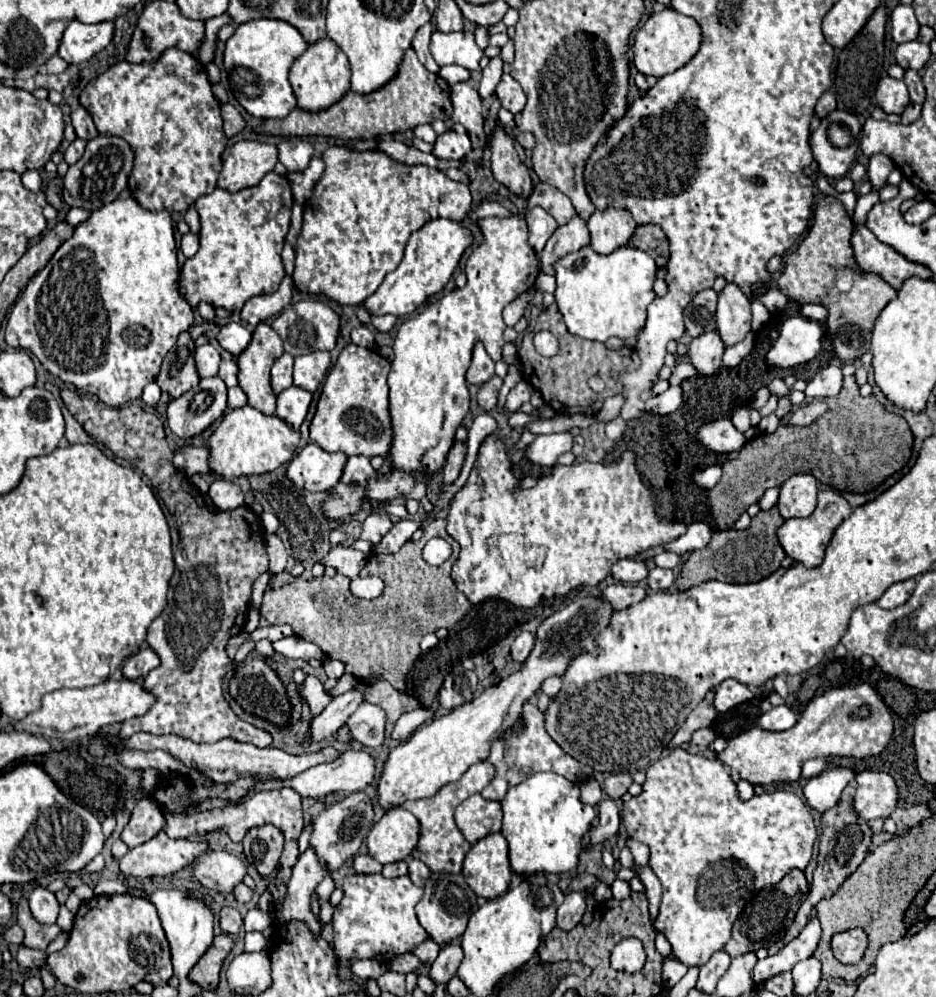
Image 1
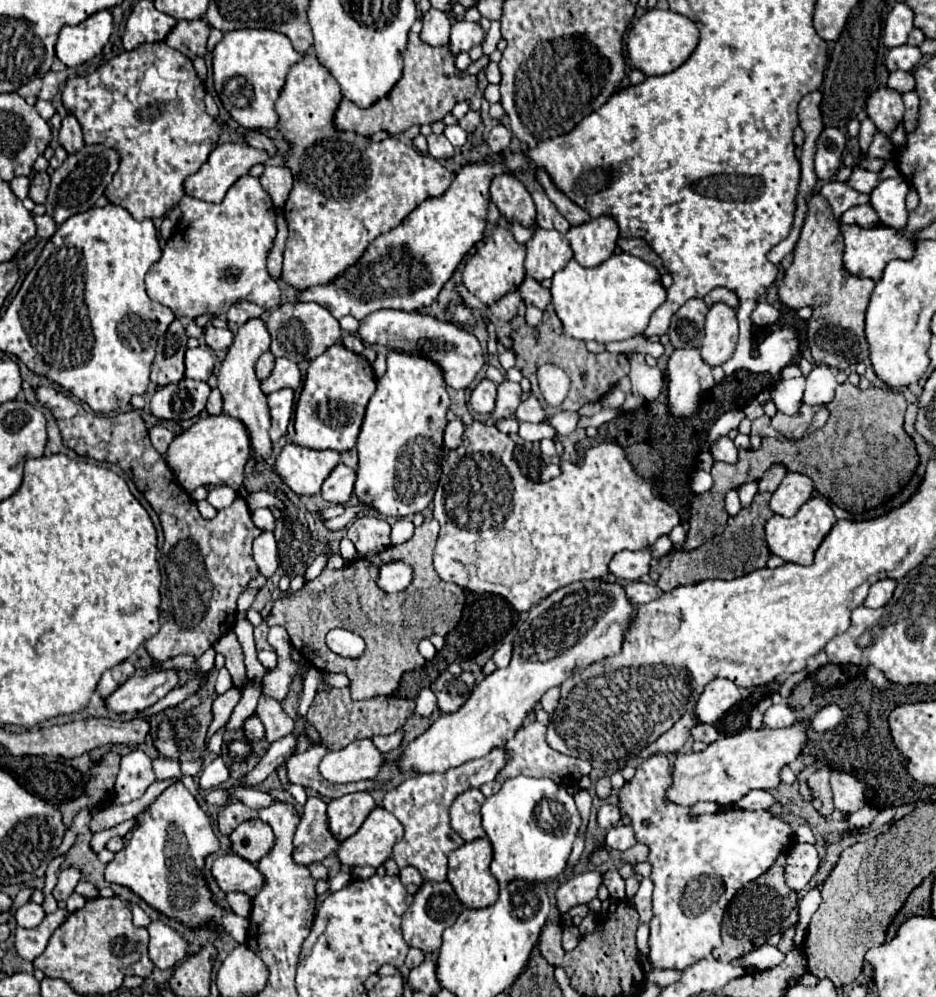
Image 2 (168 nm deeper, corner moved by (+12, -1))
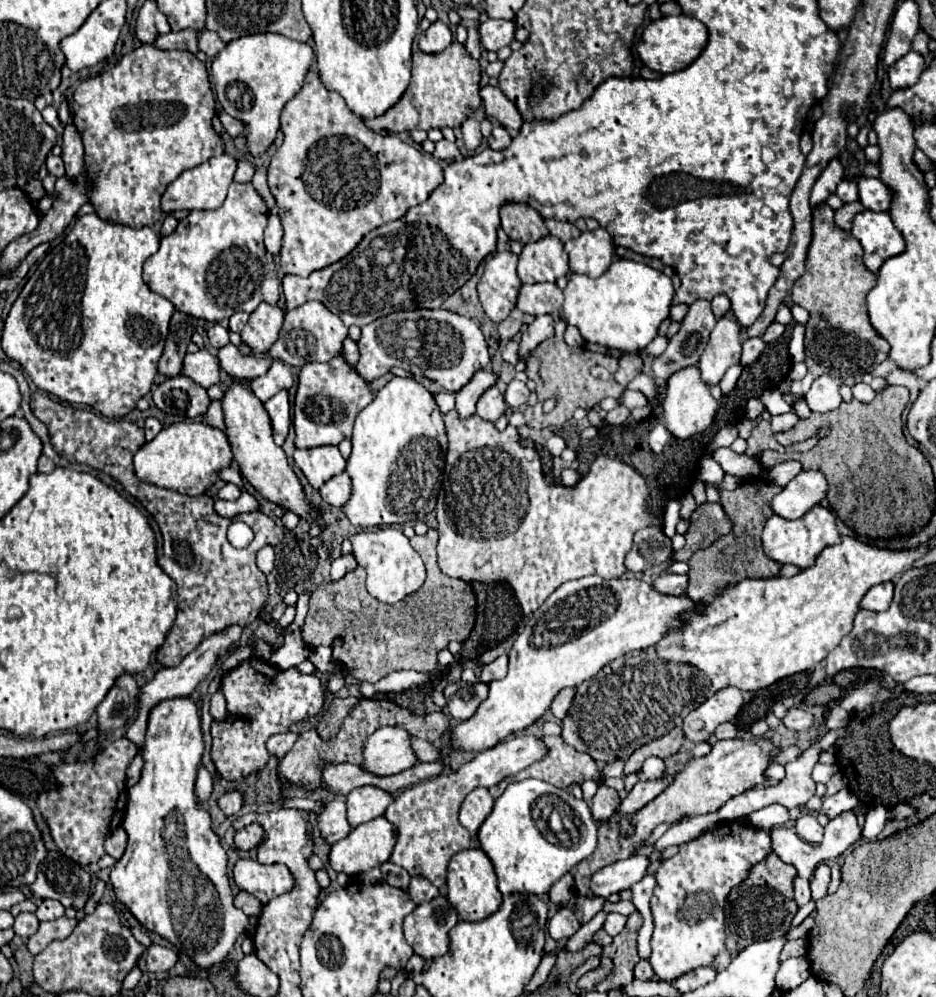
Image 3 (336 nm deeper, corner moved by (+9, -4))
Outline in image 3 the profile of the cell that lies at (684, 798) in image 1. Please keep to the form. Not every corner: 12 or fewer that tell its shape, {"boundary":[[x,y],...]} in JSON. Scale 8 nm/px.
{"boundary":[[720,821],[660,865],[650,965],[724,949],[724,903],[772,831]]}

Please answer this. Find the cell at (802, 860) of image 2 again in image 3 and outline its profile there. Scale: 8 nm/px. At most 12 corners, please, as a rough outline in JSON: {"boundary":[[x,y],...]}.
{"boundary":[[794,879],[794,899],[798,905],[810,901],[808,881]]}

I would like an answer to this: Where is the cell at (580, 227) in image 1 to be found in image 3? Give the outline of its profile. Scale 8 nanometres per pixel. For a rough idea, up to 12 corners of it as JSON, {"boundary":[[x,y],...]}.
{"boundary":[[558,237],[524,245],[518,261],[522,283],[556,281],[570,273]]}

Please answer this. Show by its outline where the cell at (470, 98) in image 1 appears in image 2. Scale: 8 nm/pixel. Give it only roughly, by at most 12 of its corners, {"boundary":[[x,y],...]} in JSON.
{"boundary":[[469,110],[459,126],[473,133],[481,122],[480,112]]}

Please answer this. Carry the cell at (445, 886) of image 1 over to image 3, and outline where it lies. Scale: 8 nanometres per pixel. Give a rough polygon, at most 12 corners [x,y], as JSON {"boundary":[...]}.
{"boundary":[[444,895],[404,919],[414,953],[432,959],[448,951],[458,913]]}

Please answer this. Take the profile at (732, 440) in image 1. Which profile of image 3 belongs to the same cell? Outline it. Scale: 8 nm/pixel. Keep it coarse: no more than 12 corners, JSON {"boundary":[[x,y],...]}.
{"boundary":[[716,449],[712,457],[724,473],[746,477],[762,473],[762,465],[732,449]]}

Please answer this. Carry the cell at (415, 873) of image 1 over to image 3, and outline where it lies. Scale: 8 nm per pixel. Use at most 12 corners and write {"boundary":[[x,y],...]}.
{"boundary":[[412,877],[408,893],[414,903],[430,901],[438,889],[424,877]]}

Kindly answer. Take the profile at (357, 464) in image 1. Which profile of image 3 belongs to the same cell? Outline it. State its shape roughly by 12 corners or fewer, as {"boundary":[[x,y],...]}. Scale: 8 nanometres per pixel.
{"boundary":[[340,473],[320,487],[326,503],[342,507],[350,499],[352,481]]}

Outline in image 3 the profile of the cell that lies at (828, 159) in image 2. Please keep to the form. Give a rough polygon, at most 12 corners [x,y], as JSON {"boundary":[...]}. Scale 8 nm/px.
{"boundary":[[832,159],[816,179],[810,205],[826,201],[844,179],[844,167]]}

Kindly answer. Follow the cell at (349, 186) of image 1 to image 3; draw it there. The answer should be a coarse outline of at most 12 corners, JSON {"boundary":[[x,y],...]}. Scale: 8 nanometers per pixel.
{"boundary":[[316,69],[268,185],[278,265],[308,277],[444,181]]}

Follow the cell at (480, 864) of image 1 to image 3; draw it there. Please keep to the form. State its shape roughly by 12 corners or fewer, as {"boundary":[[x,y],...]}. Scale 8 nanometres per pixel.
{"boundary":[[480,847],[448,865],[448,901],[464,921],[496,913],[502,893]]}

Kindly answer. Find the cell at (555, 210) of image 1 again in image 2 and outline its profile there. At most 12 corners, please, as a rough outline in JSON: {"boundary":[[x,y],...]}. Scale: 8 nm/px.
{"boundary":[[543,190],[531,196],[537,206],[537,226],[567,234],[571,224],[559,214]]}

